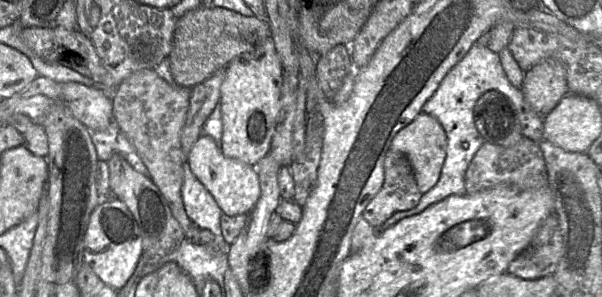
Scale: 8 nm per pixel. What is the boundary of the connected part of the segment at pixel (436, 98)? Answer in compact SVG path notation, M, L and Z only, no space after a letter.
M474 43L463 59L447 73L435 93L422 107L422 112L433 116L440 122L447 136L447 154L438 182L428 192L422 194L419 203L414 208L394 213L376 228L378 232L383 232L404 218L421 213L430 205L451 195L467 194L466 170L473 156L485 143L475 126L474 107L480 96L489 90L496 90L505 95L517 110L520 120L522 110L529 115L537 114L527 105L521 88L513 86L507 78L499 53Z

